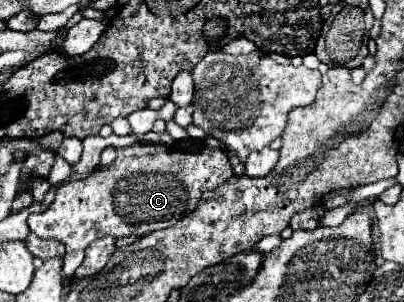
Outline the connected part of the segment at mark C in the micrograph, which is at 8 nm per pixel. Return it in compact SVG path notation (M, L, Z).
M134 144L128 148L118 150L116 160L90 174L84 180L74 180L58 188L54 204L42 212L42 214L30 214L28 226L30 230L40 238L56 238L66 246L66 258L64 258L64 276L74 278L74 270L84 260L84 250L90 242L104 238L104 236L144 236L154 230L164 230L174 226L180 218L190 214L202 192L218 188L222 182L226 182L232 176L232 166L228 162L226 152L216 148L204 148L200 152L184 152L180 148L160 146L160 144Z

